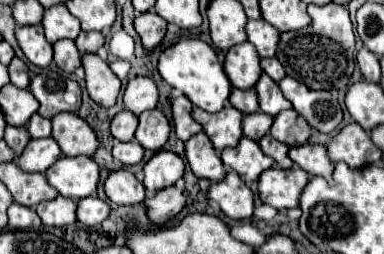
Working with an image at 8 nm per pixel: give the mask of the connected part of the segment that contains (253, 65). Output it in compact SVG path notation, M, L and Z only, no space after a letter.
M249 42L229 48L223 70L225 70L227 78L231 80L233 88L241 88L241 90L253 88L253 84L257 84L259 76L263 74L261 58L257 56L257 50Z

